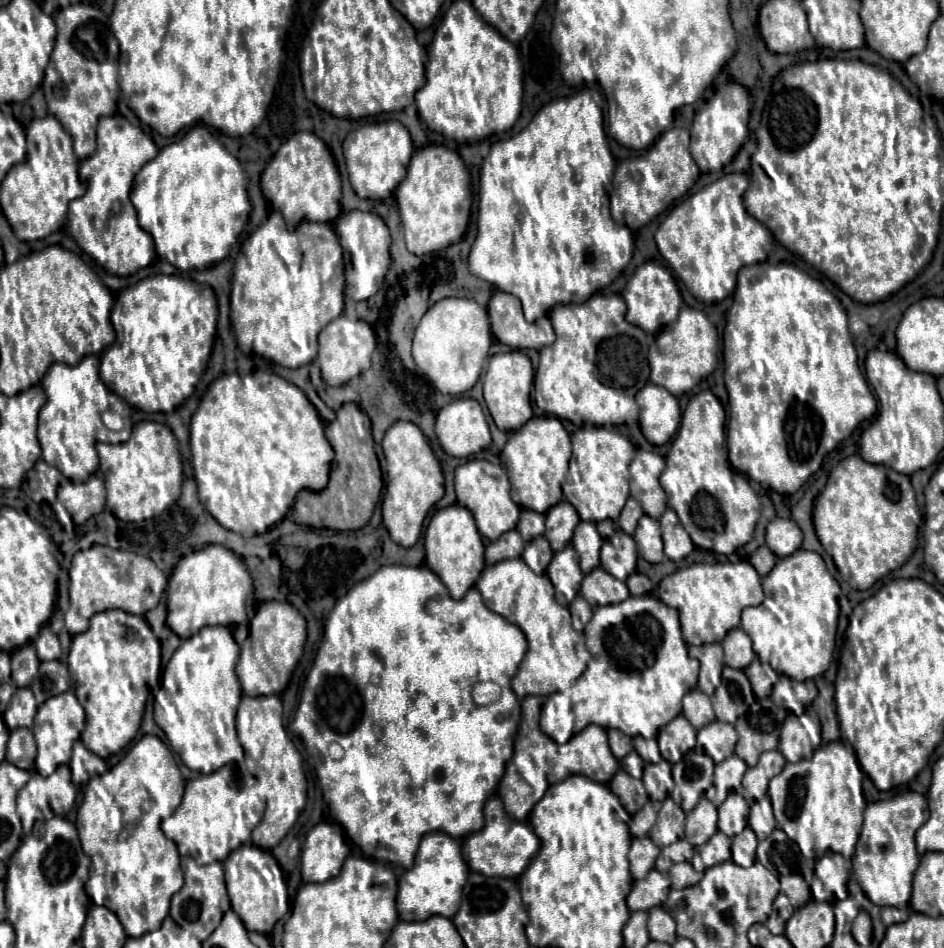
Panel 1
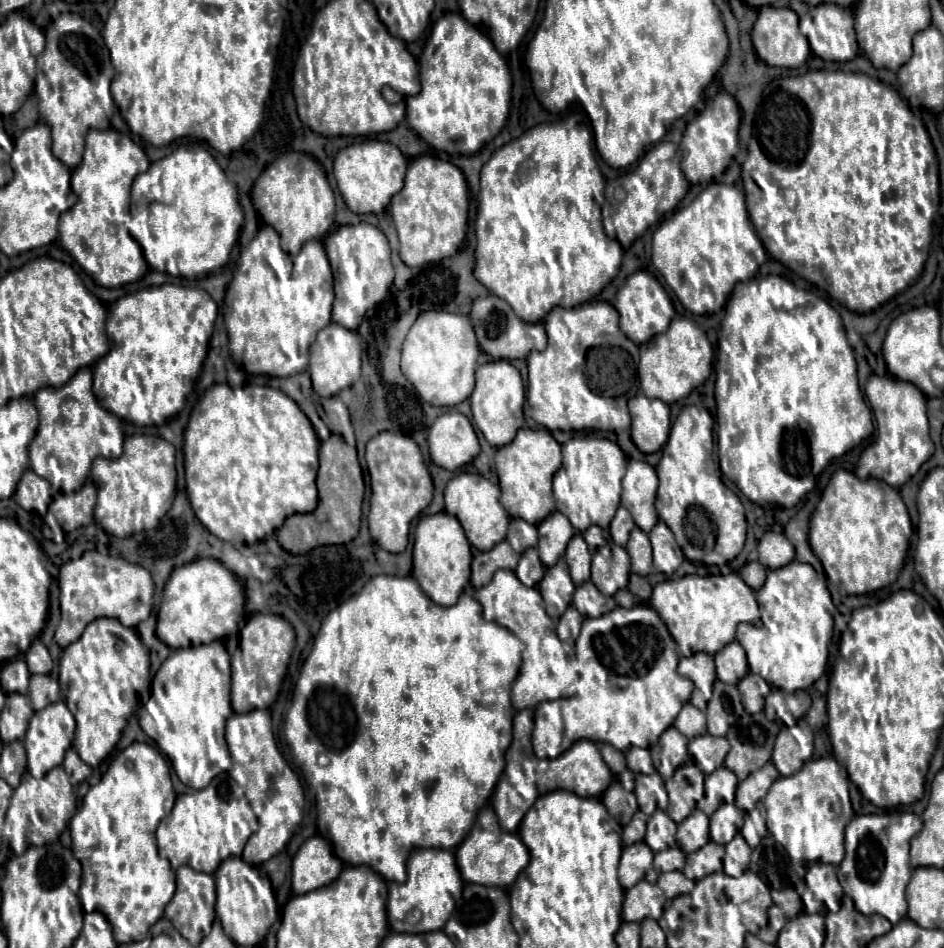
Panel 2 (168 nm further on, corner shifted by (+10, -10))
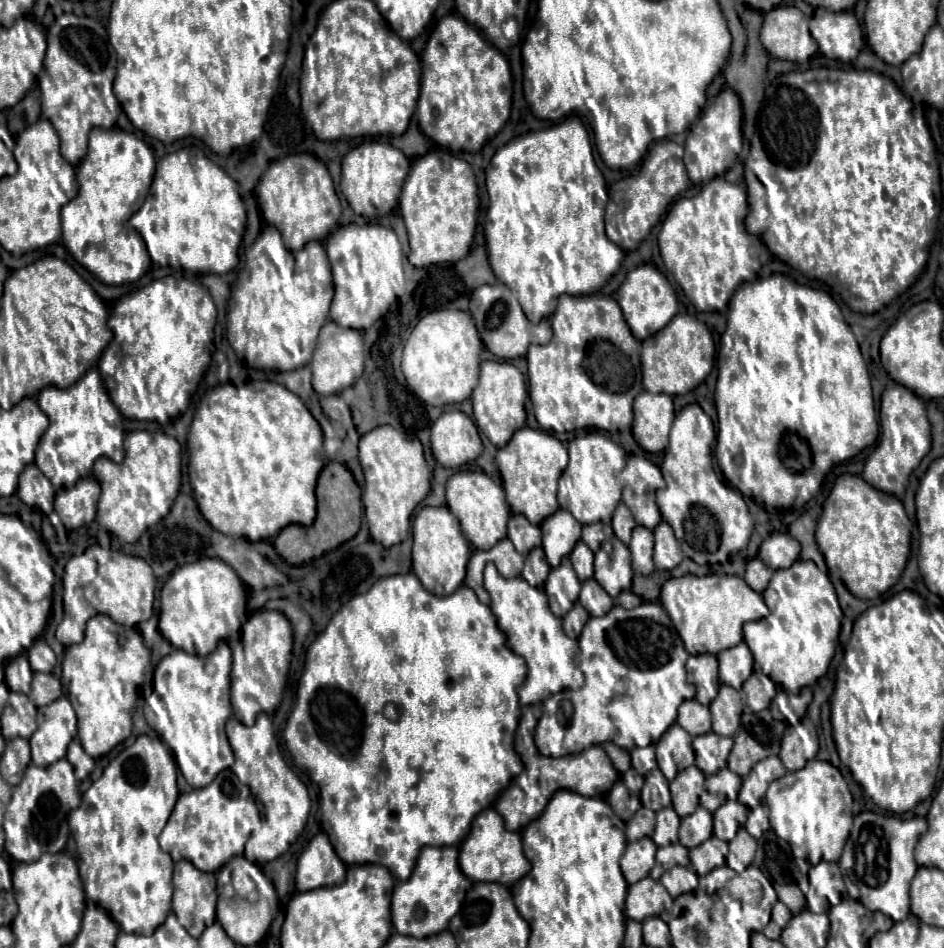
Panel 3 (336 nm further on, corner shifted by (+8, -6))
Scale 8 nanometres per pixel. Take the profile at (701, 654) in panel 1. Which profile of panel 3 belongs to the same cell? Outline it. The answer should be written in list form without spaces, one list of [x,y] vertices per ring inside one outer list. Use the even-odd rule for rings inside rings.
[[[691,655],[687,661],[687,679],[697,687],[697,701],[705,707],[715,699],[719,691],[717,657],[715,655]]]

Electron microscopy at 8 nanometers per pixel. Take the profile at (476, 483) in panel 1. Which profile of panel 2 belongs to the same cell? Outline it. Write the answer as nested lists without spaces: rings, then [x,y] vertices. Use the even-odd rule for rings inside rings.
[[[459,473],[445,487],[445,511],[459,519],[469,543],[479,551],[489,551],[493,545],[505,539],[509,515],[499,503],[499,487],[479,473]]]

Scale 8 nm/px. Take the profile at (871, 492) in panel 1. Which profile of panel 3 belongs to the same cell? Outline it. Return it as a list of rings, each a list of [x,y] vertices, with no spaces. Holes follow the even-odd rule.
[[[841,475],[823,505],[815,539],[829,573],[839,575],[855,597],[877,599],[899,581],[905,569],[912,526],[897,497],[873,489],[857,475]]]

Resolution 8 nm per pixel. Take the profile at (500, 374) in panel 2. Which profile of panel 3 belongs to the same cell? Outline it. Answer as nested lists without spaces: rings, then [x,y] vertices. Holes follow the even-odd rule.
[[[483,361],[479,367],[479,383],[471,395],[473,403],[473,417],[489,441],[495,447],[503,447],[507,439],[519,429],[525,427],[525,399],[527,399],[527,387],[521,371],[507,363],[507,361]]]

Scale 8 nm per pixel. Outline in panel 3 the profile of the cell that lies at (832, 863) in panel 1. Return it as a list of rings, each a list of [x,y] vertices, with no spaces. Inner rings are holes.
[[[819,863],[809,869],[809,883],[815,887],[817,895],[827,897],[831,905],[837,905],[845,895],[845,883],[837,863]]]

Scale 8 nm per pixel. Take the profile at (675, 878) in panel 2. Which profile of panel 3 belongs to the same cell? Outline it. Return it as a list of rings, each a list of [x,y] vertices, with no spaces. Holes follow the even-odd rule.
[[[673,867],[661,875],[663,887],[669,891],[671,897],[683,895],[683,893],[693,893],[697,889],[697,873],[691,867]]]

